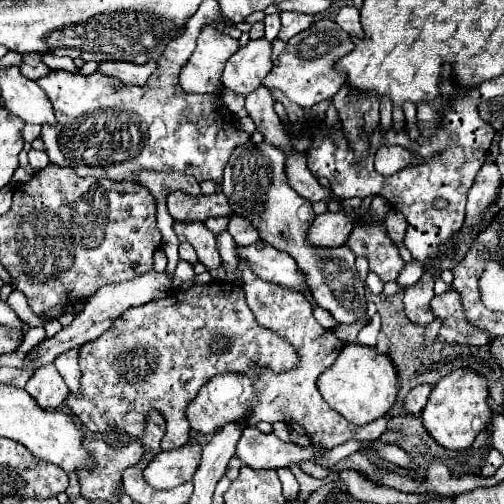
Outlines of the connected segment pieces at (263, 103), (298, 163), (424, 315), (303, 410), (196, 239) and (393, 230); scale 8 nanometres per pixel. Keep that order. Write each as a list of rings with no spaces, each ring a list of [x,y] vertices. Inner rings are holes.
[[[261,85],[259,89],[251,91],[245,97],[245,107],[249,111],[249,117],[255,121],[257,131],[261,131],[265,135],[265,141],[273,143],[273,145],[281,145],[281,149],[285,149],[285,153],[291,155],[293,153],[291,139],[289,139],[287,131],[283,129],[281,119],[273,111],[273,99],[271,99],[269,89]]]
[[[295,151],[287,163],[285,163],[285,175],[287,175],[287,181],[293,189],[297,189],[297,193],[305,199],[309,199],[311,203],[315,201],[327,201],[331,197],[331,191],[321,187],[317,183],[317,179],[311,175],[309,167],[307,167],[307,159],[305,159],[305,153],[299,153]]]
[[[425,271],[421,281],[417,281],[413,287],[405,289],[405,297],[403,297],[405,313],[417,325],[427,325],[435,319],[431,309],[429,309],[429,303],[435,295],[433,293],[433,283],[435,283],[435,279],[431,277],[429,271]]]
[[[245,261],[239,263],[239,269],[243,273],[243,291],[247,297],[247,305],[255,315],[255,321],[263,327],[273,331],[275,335],[283,337],[289,345],[293,345],[299,353],[299,363],[285,373],[273,373],[271,369],[259,369],[259,371],[247,371],[243,375],[235,373],[223,373],[209,379],[197,393],[197,397],[187,407],[187,419],[191,427],[199,433],[215,433],[221,429],[221,425],[229,421],[241,421],[247,419],[249,425],[257,425],[259,421],[275,423],[301,423],[307,429],[307,435],[313,445],[321,445],[327,449],[333,449],[349,439],[367,439],[375,441],[385,431],[385,419],[377,419],[373,423],[367,423],[363,427],[349,423],[345,417],[341,417],[337,411],[333,411],[323,397],[317,391],[317,377],[321,371],[331,367],[339,355],[339,351],[345,347],[333,331],[323,329],[315,317],[313,317],[313,305],[309,297],[301,291],[287,289],[269,281],[261,281],[255,277],[249,267],[245,267]]]
[[[175,221],[173,225],[179,241],[187,241],[195,247],[199,261],[207,269],[215,269],[221,265],[221,257],[215,245],[215,235],[201,223],[201,221],[191,221],[191,223],[181,223]]]
[[[391,209],[381,223],[385,223],[385,227],[387,227],[387,231],[389,231],[389,237],[391,237],[397,245],[401,245],[401,243],[403,243],[405,229],[407,229],[407,221],[405,221],[403,213]]]

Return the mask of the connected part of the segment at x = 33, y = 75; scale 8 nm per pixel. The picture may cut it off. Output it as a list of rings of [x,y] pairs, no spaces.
[[[25,53],[23,59],[21,59],[19,69],[21,69],[21,73],[25,73],[25,77],[29,77],[33,81],[37,81],[39,77],[51,73],[51,69],[41,61],[39,53]]]

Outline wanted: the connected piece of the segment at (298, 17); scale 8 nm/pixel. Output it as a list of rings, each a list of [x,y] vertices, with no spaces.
[[[281,13],[281,41],[289,41],[293,35],[309,29],[309,25],[315,21],[315,17],[303,15],[303,13]]]

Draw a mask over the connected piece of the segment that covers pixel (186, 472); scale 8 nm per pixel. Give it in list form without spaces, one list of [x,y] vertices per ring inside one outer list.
[[[189,441],[181,449],[159,453],[145,469],[145,479],[155,489],[173,489],[193,479],[201,461],[201,445]]]

